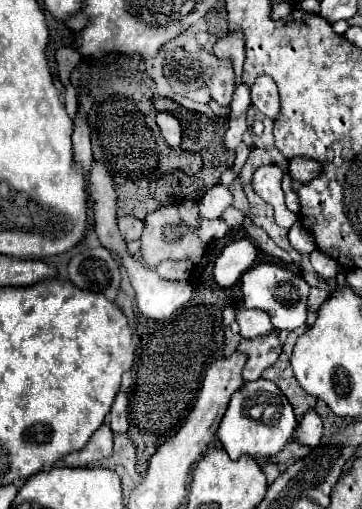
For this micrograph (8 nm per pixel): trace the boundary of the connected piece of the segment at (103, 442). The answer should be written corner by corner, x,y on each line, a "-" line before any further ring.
104,423
88,441
82,451
70,453
64,457
66,467
88,467
100,459
106,459
112,453
112,431

